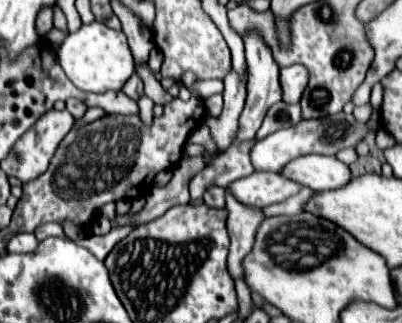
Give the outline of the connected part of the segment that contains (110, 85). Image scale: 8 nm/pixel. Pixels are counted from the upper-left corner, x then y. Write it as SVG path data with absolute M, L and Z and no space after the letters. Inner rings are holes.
M98 21L82 25L76 33L68 33L68 37L58 49L58 55L64 73L80 91L92 93L106 93L110 89L120 91L134 73L134 57L128 47L126 35L122 31L112 31L110 27L104 27Z

